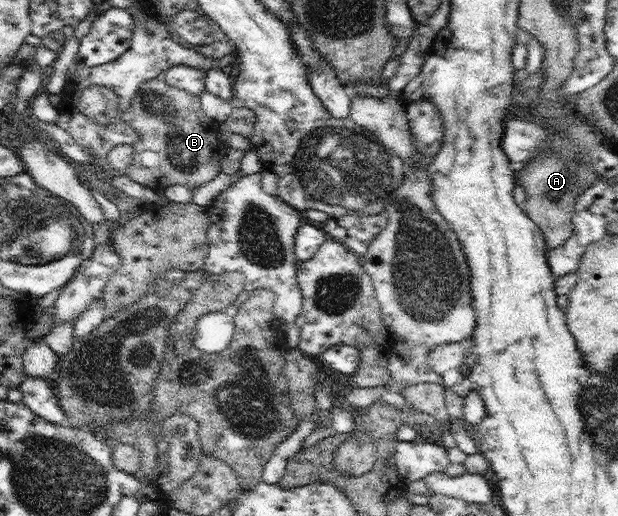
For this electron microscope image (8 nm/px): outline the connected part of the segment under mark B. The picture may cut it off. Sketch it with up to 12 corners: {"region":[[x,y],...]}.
{"region":[[145,81],[121,114],[127,175],[154,191],[215,179],[226,147],[199,96]]}

